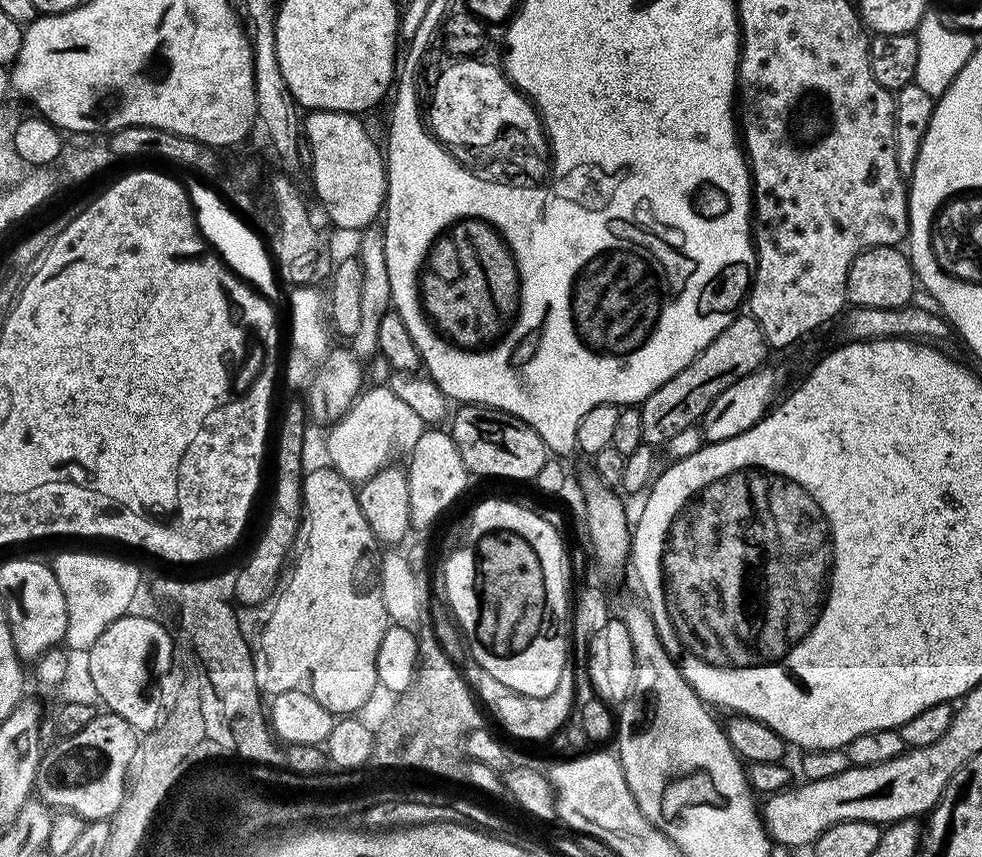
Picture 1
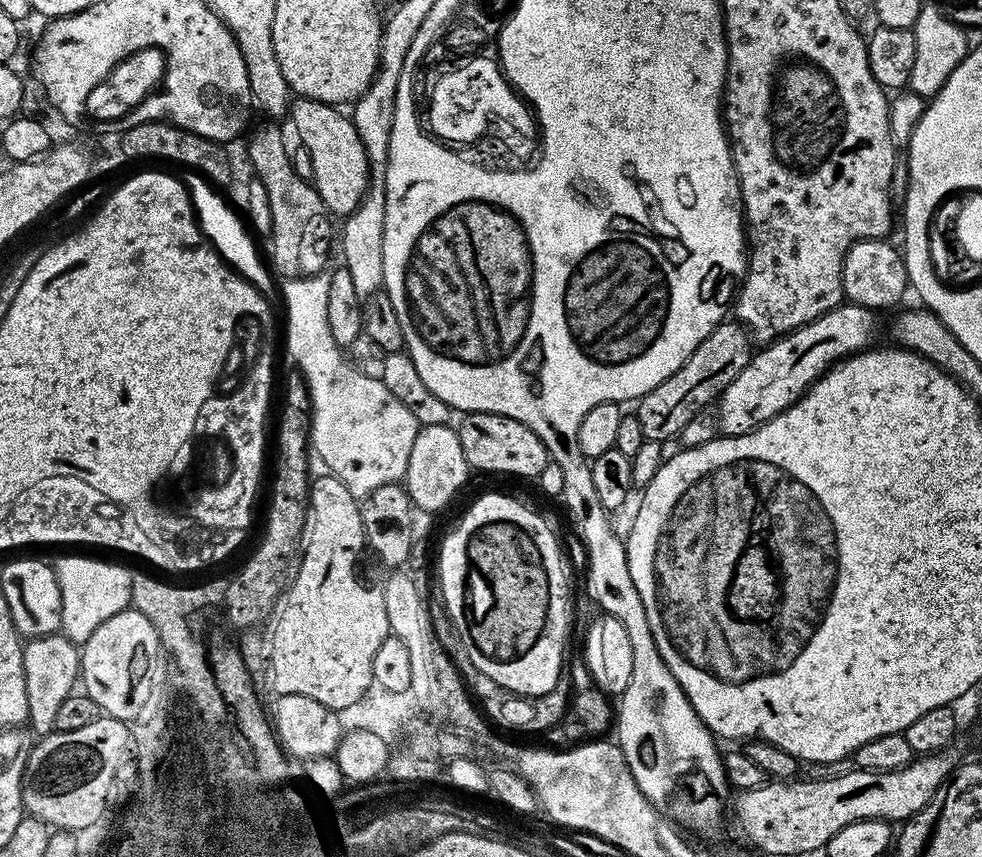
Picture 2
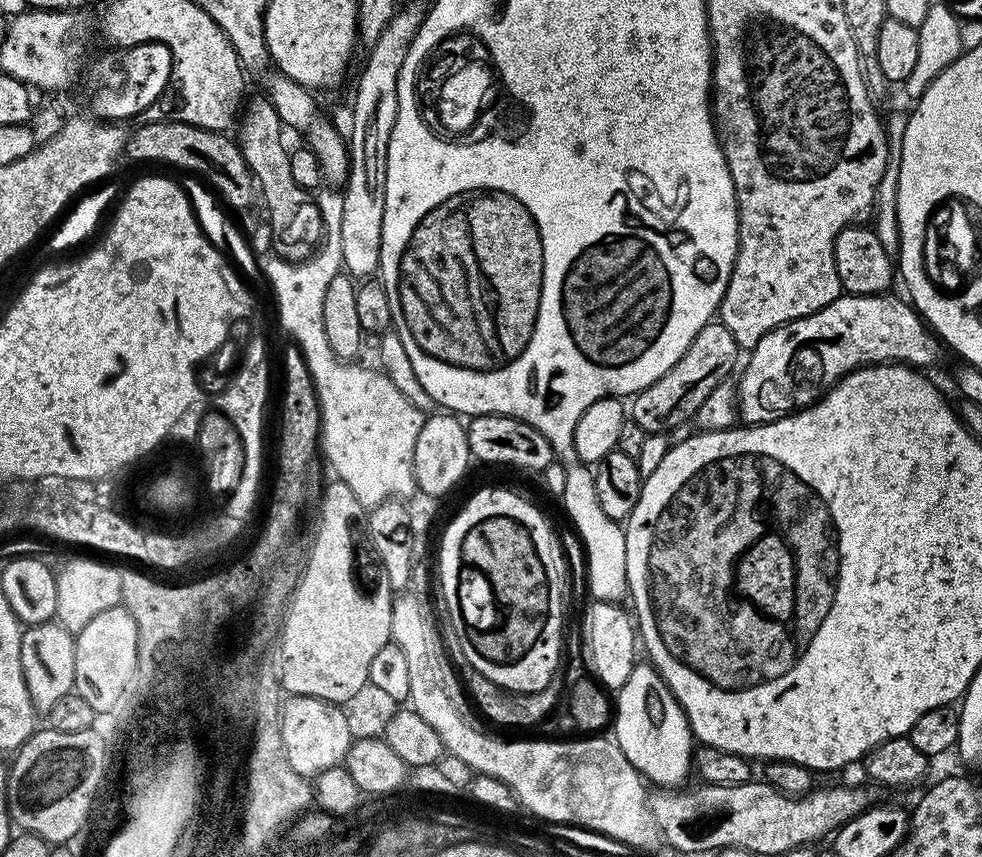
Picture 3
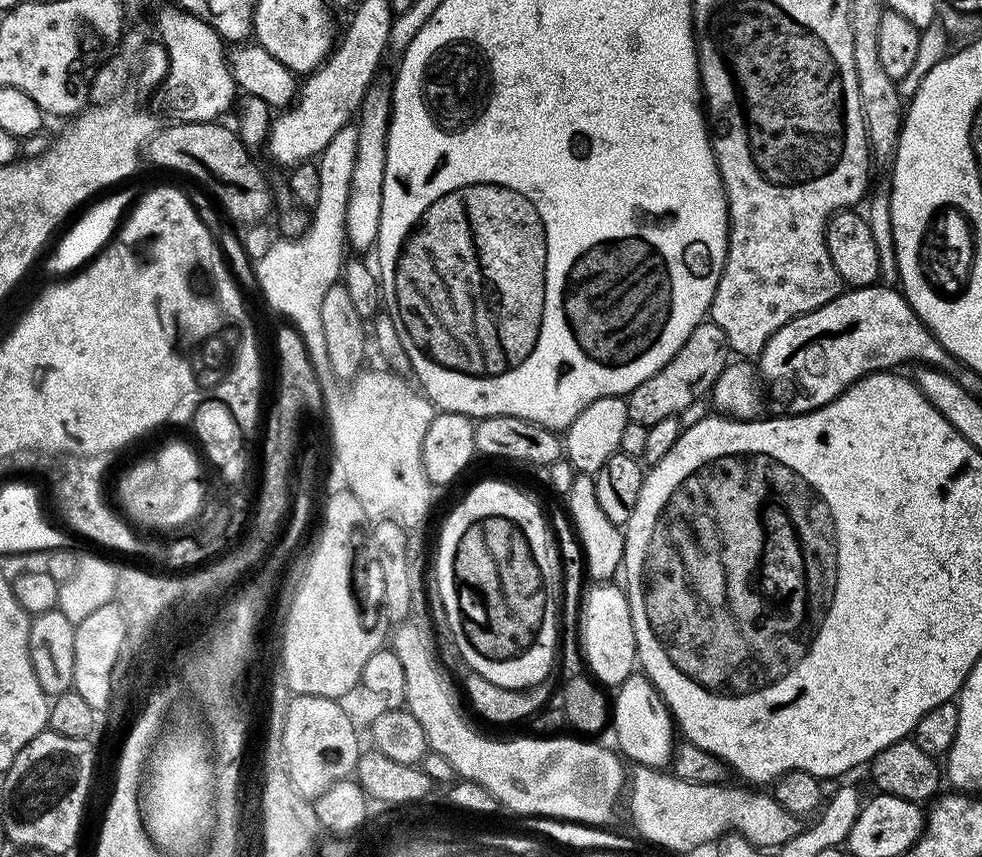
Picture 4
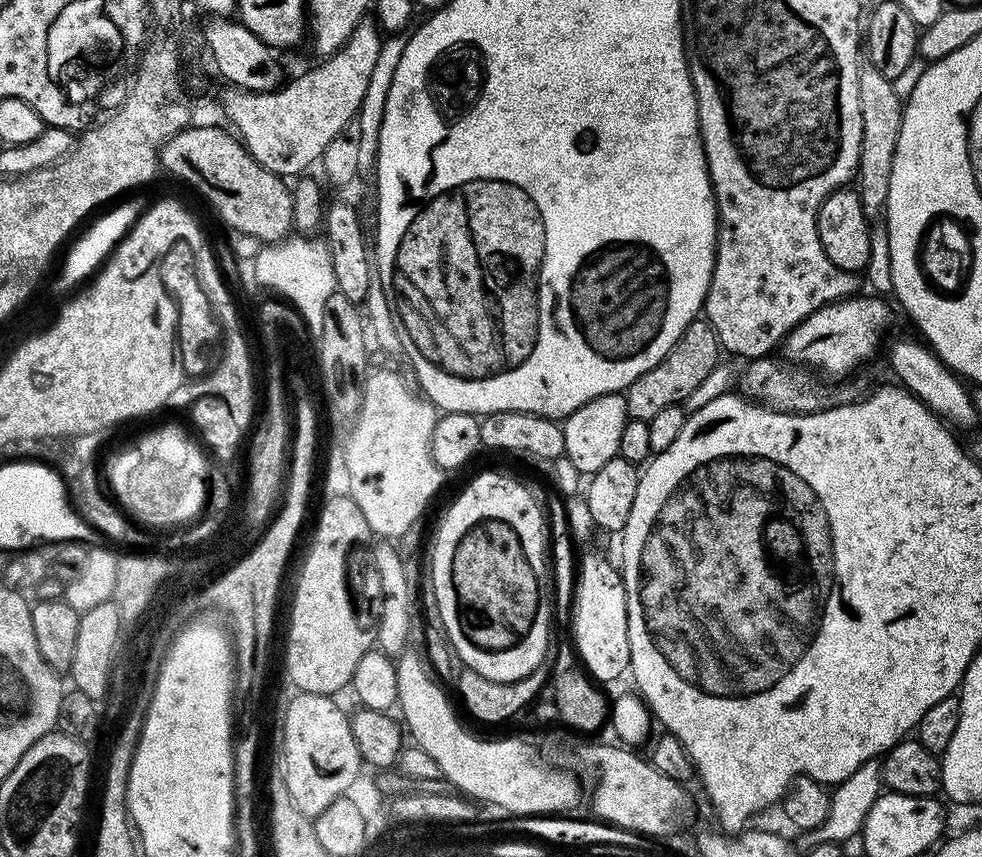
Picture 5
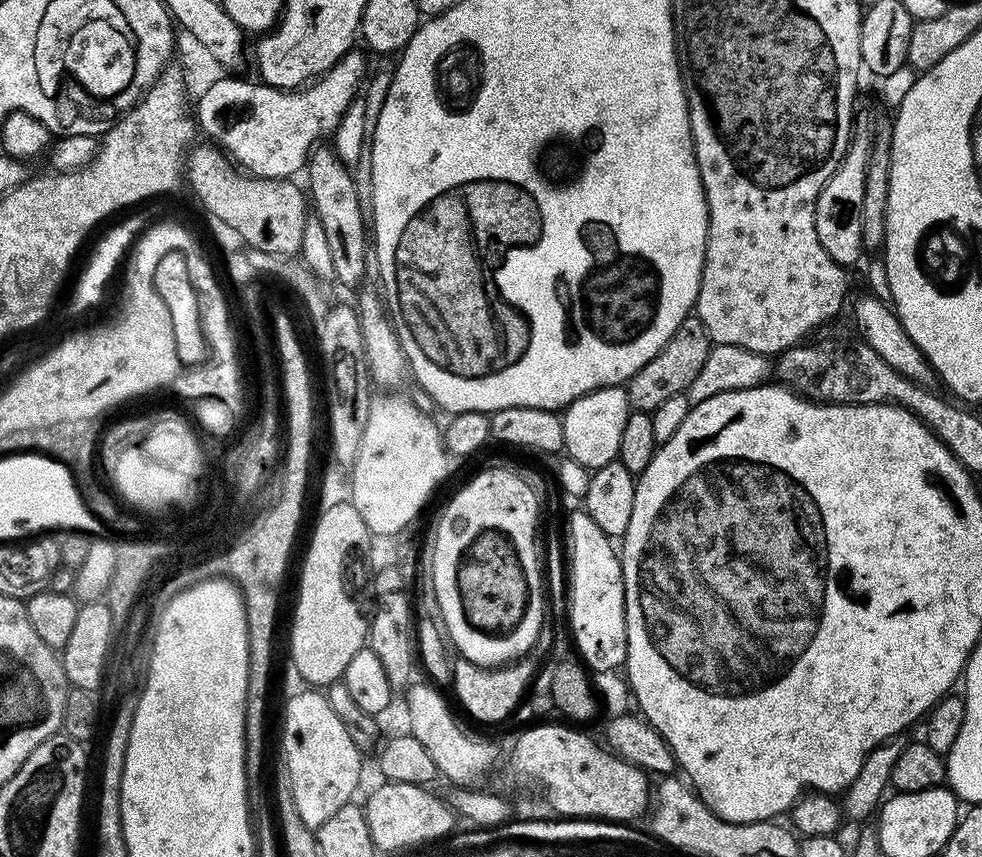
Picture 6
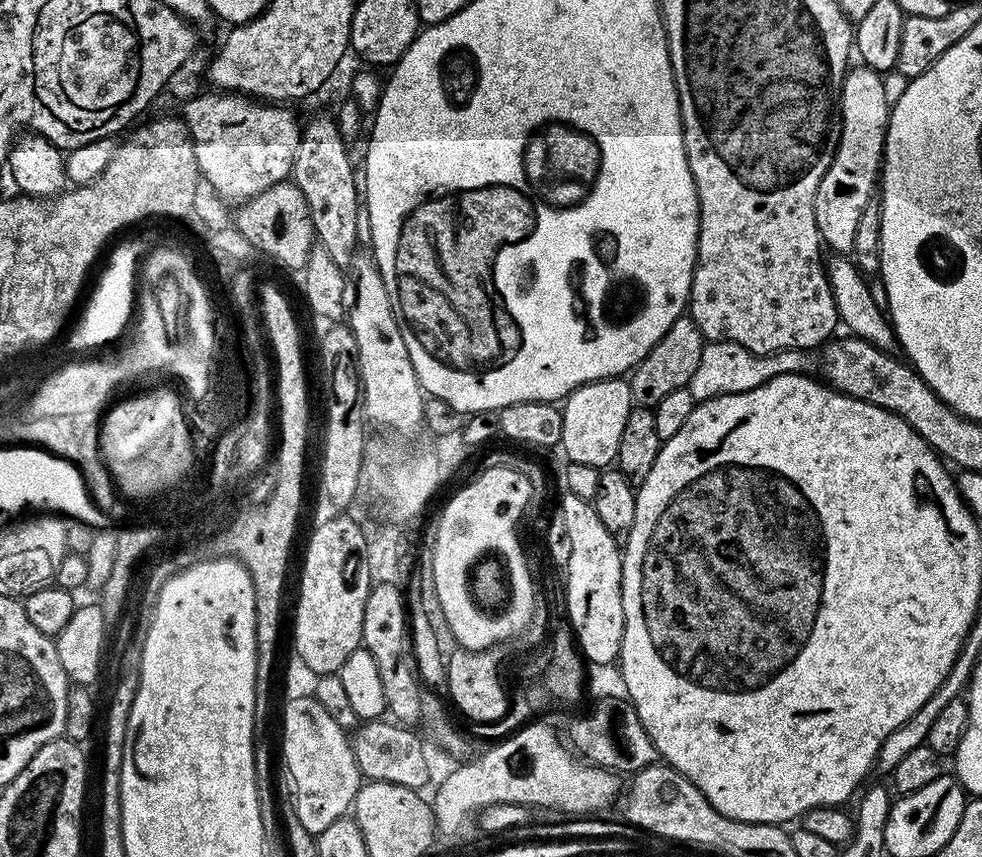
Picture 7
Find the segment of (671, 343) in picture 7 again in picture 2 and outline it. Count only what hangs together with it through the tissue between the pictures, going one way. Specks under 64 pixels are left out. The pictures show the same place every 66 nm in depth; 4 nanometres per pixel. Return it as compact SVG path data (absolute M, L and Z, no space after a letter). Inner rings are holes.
M725 322L716 327L701 342L698 350L694 350L694 354L690 354L690 358L686 358L686 362L682 362L682 366L677 372L670 374L670 378L666 378L666 382L658 382L658 386L654 386L654 390L650 390L646 395L640 397L635 405L634 414L638 418L638 422L642 422L644 439L667 442L671 436L672 439L679 437L680 431L696 414L707 409L713 402L719 401L724 388L730 386L730 382L734 382L734 378L738 378L738 374L742 374L742 370L746 370L746 366L752 361L753 355L754 341L743 324Z

